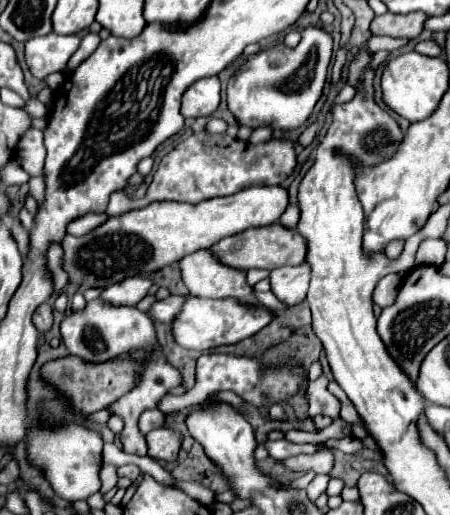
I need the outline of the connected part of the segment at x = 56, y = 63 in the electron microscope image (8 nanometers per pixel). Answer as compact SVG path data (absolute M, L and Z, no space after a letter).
M51 32L49 36L33 38L25 42L25 62L37 80L45 80L53 72L63 72L69 58L77 52L81 36L61 36Z

